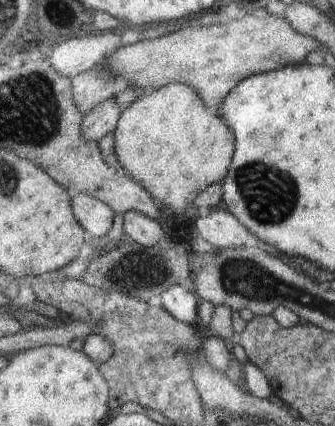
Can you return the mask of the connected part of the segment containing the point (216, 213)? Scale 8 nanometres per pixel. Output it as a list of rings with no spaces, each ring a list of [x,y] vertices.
[[[224,207],[210,209],[204,217],[192,217],[199,238],[217,249],[239,248],[247,238],[247,230]]]

